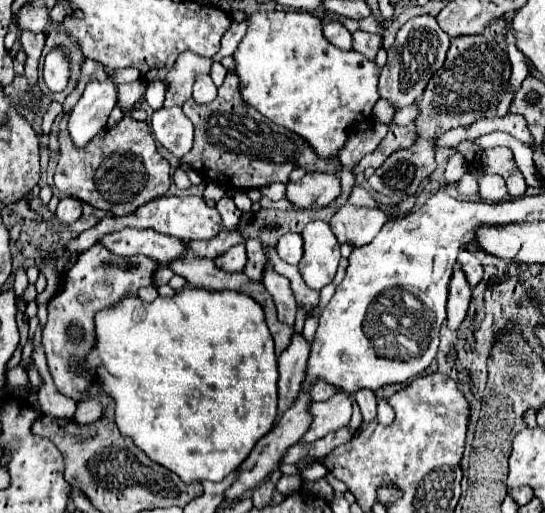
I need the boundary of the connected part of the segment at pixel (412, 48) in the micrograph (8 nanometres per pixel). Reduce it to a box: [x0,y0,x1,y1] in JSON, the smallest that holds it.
[379,16,451,110]

